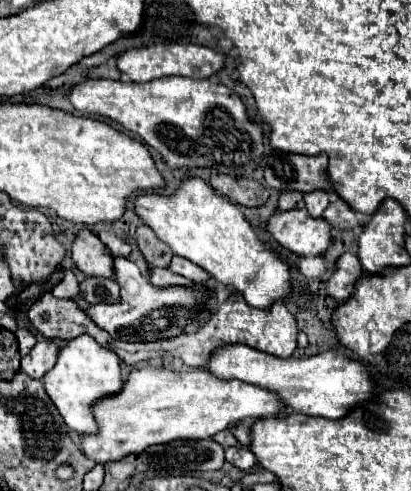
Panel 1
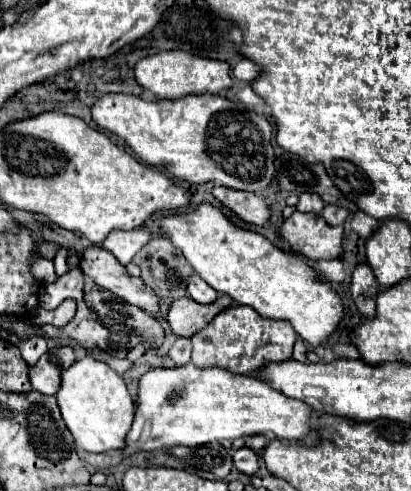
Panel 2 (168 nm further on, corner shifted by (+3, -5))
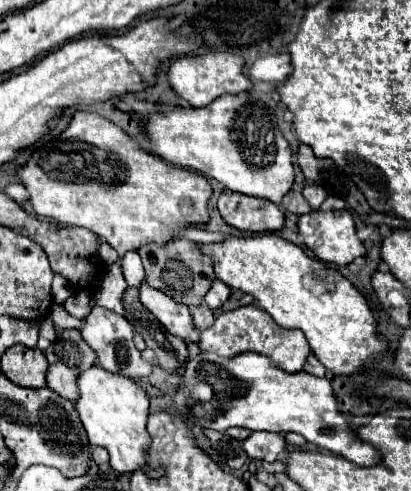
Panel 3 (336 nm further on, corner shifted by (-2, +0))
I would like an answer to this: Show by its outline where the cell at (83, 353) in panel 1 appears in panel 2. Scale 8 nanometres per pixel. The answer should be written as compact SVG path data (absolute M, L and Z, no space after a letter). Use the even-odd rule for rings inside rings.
M85 355L83 359L75 361L67 371L63 371L61 379L63 383L57 391L57 401L77 447L89 453L123 449L127 431L131 429L135 417L135 403L121 375L117 375L107 363Z

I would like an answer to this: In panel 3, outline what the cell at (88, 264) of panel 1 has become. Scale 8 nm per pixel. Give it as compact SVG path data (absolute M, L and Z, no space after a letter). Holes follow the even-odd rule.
M146 282L138 286L138 292L140 292L140 302L164 324L164 328L168 328L168 332L184 338L186 342L194 344L198 342L200 334L194 330L188 306L174 302L164 292L148 286Z

